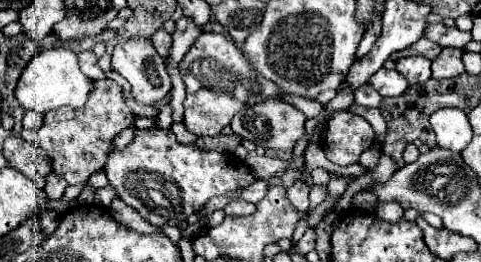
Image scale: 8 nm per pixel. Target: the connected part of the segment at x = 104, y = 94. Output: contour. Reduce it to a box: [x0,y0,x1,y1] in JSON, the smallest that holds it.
[38,79,136,185]

